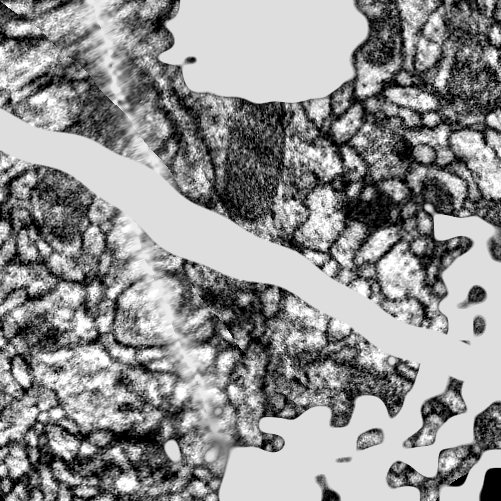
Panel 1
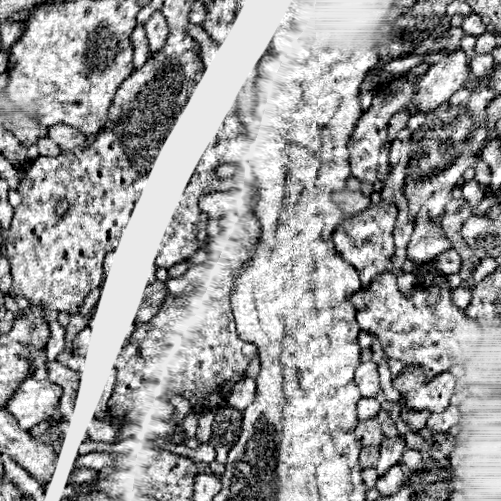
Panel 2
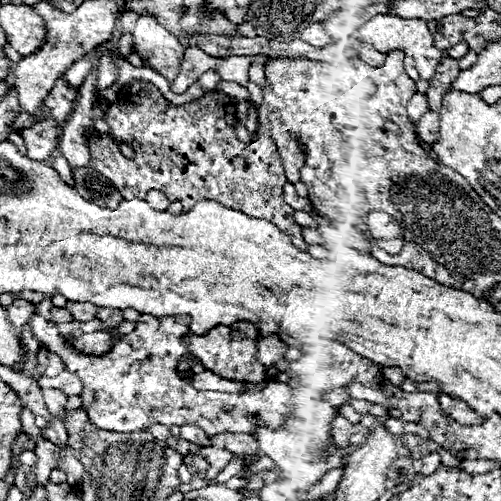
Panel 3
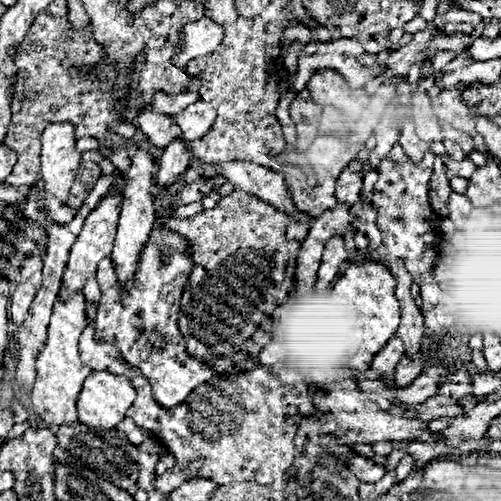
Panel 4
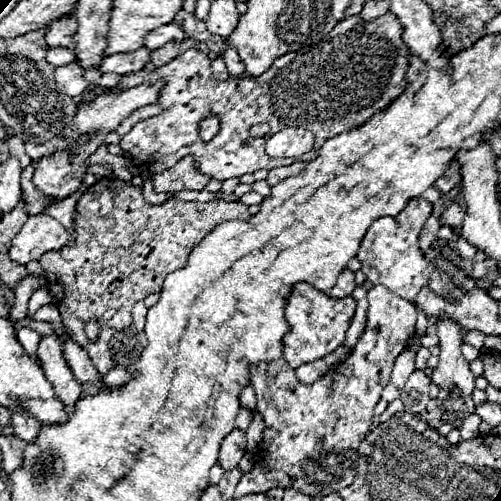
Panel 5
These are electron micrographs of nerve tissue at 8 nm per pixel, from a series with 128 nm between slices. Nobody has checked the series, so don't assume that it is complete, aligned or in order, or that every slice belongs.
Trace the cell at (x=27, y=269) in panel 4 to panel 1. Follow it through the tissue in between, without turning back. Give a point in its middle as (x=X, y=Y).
(x=428, y=54)

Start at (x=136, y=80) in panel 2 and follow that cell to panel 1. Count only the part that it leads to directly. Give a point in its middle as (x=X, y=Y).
(x=364, y=388)

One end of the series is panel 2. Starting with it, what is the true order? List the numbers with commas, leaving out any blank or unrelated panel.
2, 3, 5, 1, 4

